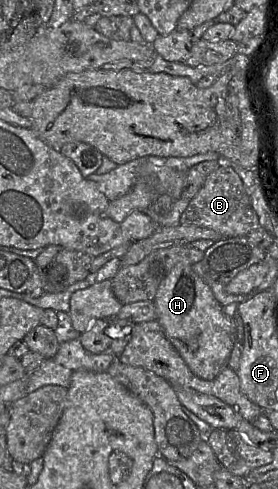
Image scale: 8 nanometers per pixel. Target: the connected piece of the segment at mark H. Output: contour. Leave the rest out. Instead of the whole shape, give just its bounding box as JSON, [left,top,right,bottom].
[153,265,235,380]

